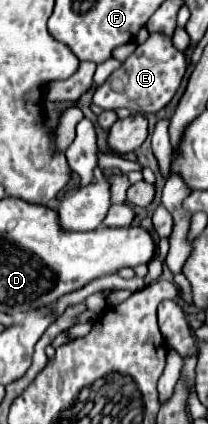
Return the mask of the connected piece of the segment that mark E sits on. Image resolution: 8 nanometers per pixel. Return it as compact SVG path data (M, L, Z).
M150 35L146 43L138 45L138 49L122 63L122 67L118 71L114 71L108 81L100 87L96 87L96 93L94 93L94 99L92 103L100 109L120 109L120 107L126 107L130 109L132 113L158 113L162 107L168 105L168 101L174 97L182 77L184 77L184 71L186 71L186 59L184 59L184 53L180 53L174 45L172 45L172 39L166 39L162 35Z

